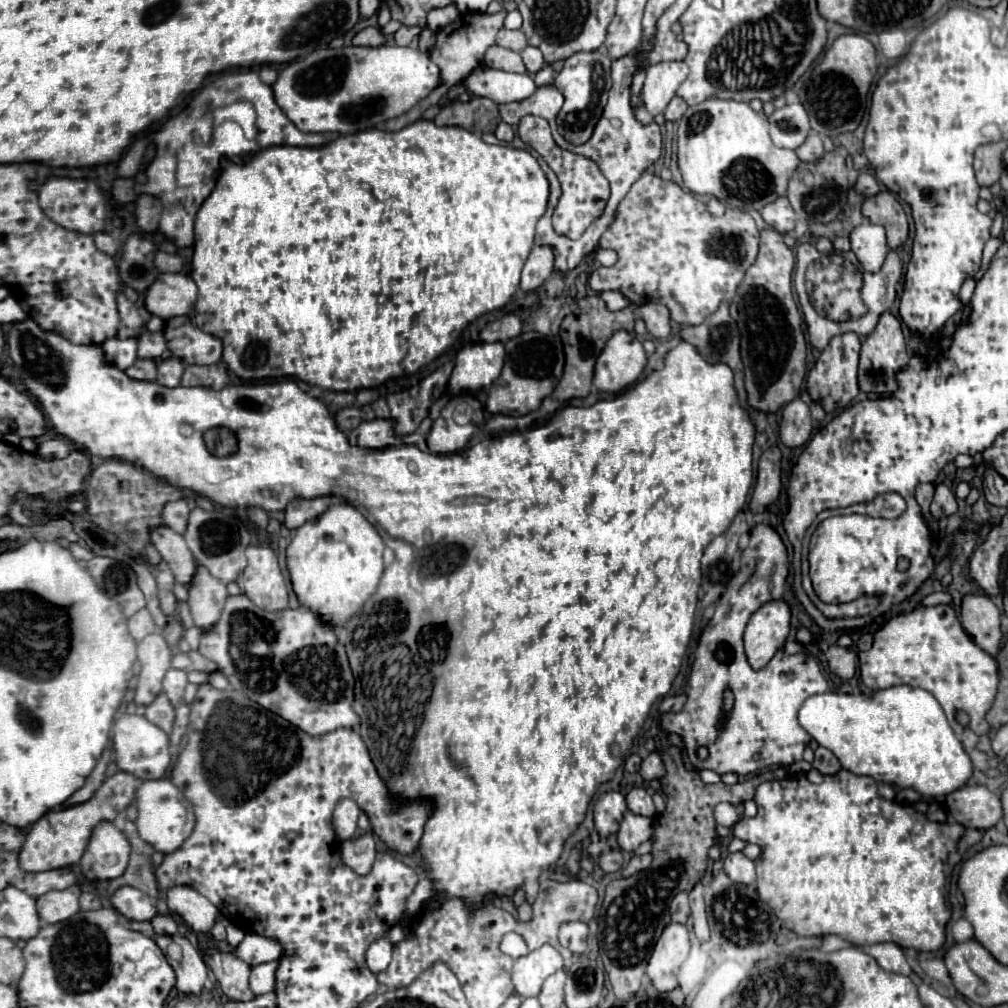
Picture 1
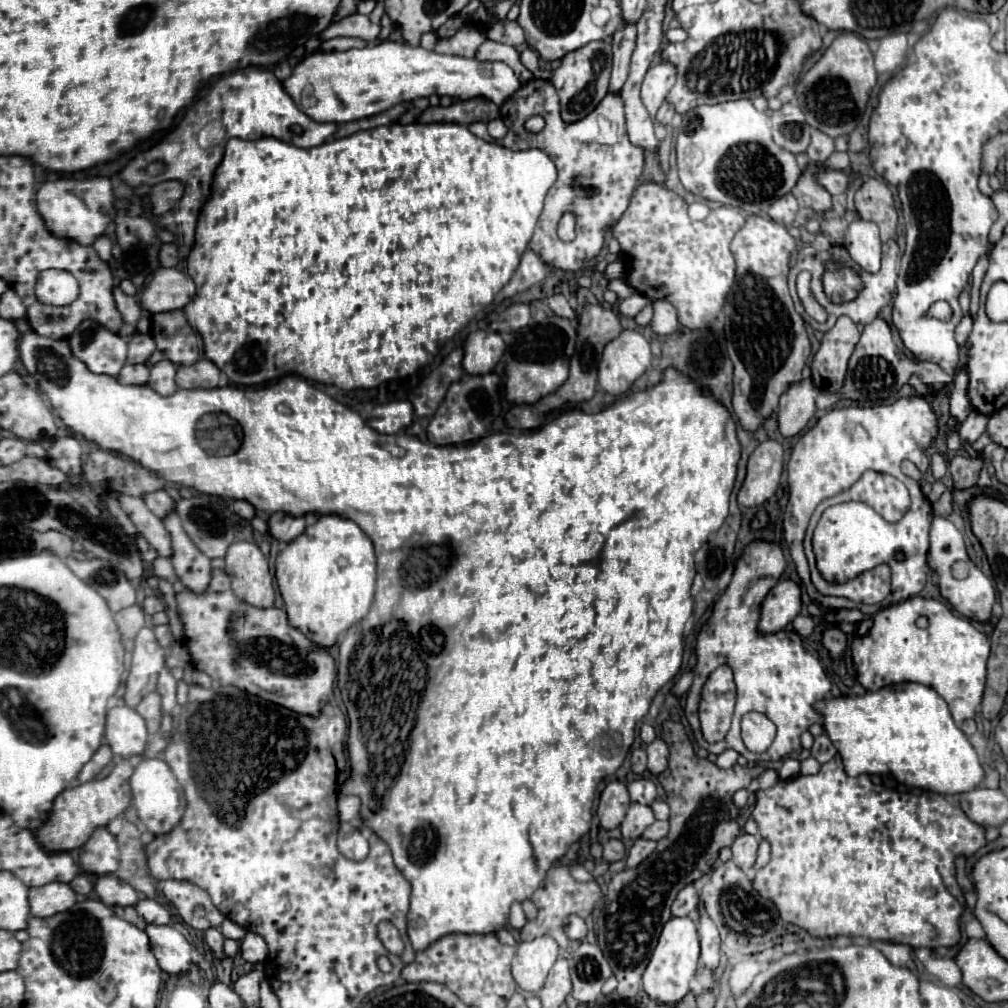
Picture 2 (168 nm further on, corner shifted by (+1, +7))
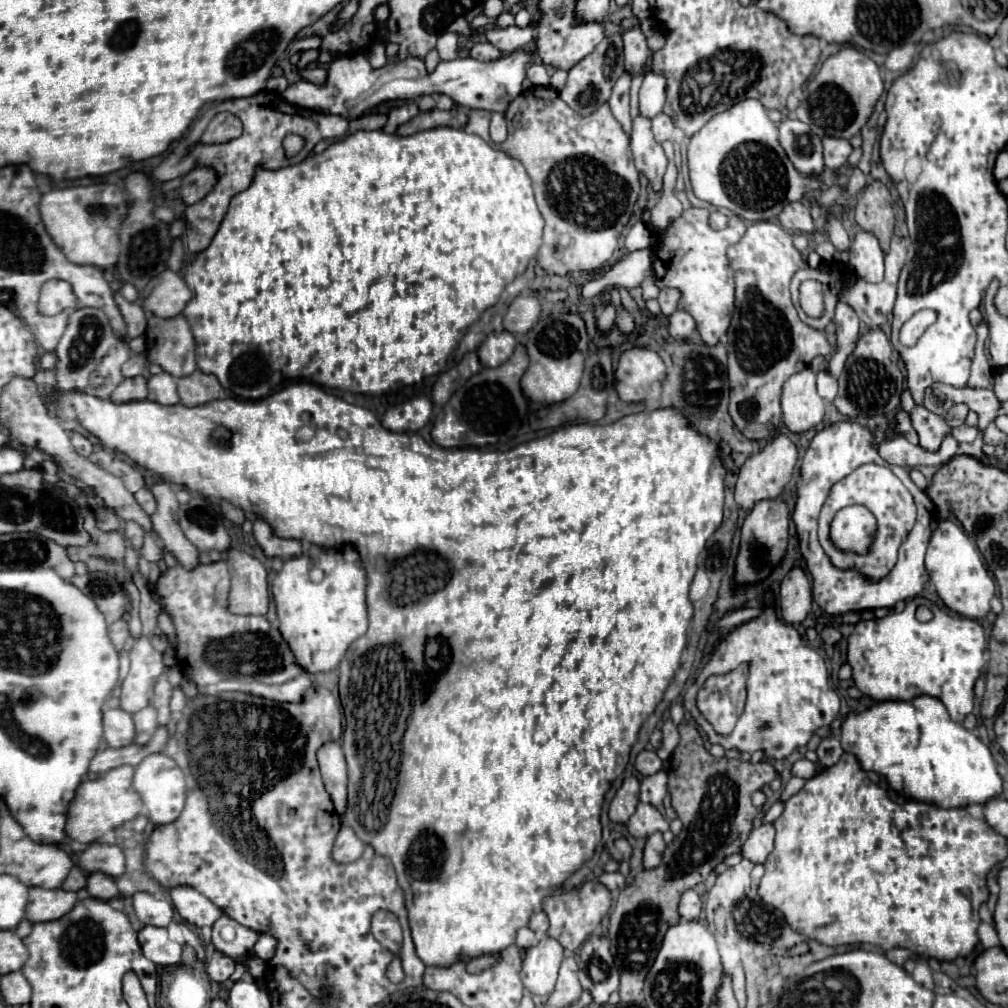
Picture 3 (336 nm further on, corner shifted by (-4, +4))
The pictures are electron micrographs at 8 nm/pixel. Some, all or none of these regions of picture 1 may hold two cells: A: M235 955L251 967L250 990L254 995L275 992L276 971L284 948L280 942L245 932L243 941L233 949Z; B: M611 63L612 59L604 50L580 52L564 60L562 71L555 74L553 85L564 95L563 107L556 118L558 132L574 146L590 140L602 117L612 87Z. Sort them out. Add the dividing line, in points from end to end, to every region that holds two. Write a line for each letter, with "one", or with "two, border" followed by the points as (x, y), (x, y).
A: two, border (278, 960), (269, 960), (251, 967)
B: one

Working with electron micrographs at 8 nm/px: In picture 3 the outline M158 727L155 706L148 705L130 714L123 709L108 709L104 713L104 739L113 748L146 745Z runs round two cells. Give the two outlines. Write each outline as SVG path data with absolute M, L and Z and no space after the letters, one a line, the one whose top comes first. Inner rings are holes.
M148 705L148 707L143 707L140 711L133 713L132 720L134 720L136 727L135 744L146 745L158 727L155 706Z
M108 709L104 713L104 739L113 748L135 744L136 727L132 714L123 709Z

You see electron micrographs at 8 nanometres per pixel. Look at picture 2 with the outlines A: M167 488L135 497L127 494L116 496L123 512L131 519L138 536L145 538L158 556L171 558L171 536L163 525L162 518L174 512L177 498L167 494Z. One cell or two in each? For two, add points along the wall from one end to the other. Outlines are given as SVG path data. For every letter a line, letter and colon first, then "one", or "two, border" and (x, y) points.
A: two, border (142, 497), (146, 507), (161, 518)

